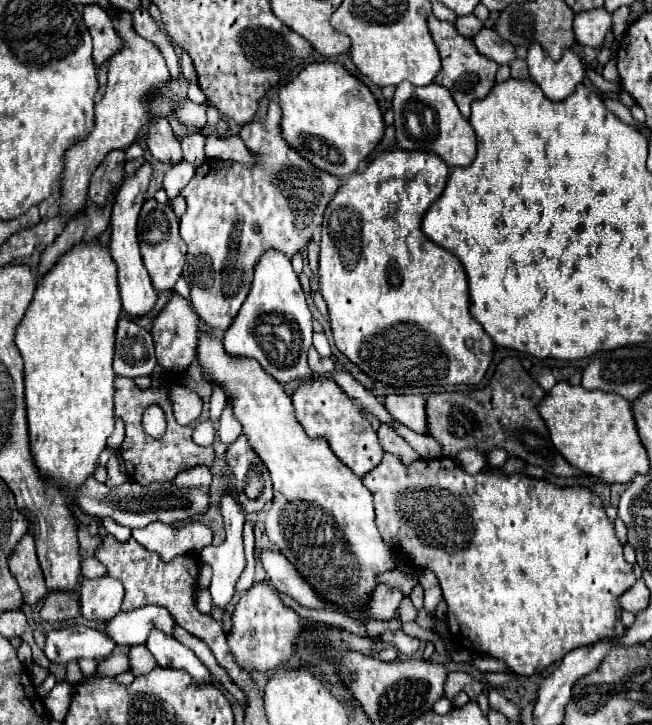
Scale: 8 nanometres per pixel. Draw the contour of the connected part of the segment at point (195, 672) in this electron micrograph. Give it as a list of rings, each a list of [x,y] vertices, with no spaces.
[[[154,631],[154,633],[150,633],[146,647],[150,649],[150,653],[154,655],[154,659],[160,667],[186,671],[192,675],[192,681],[196,685],[212,683],[210,671],[202,665],[202,661],[196,657],[196,653],[190,651],[188,647],[184,647],[182,643],[178,643],[172,635]]]

